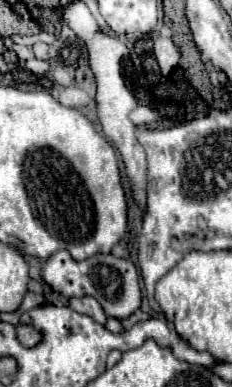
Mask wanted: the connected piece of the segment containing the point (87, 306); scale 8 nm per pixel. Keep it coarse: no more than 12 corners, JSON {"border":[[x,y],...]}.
{"border":[[72,297],[68,307],[106,323],[102,307],[94,297]]}

